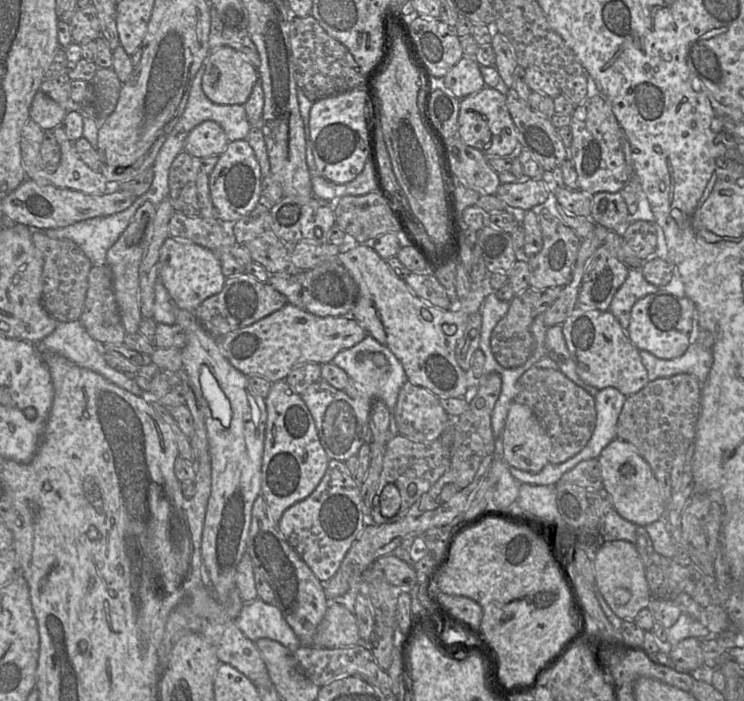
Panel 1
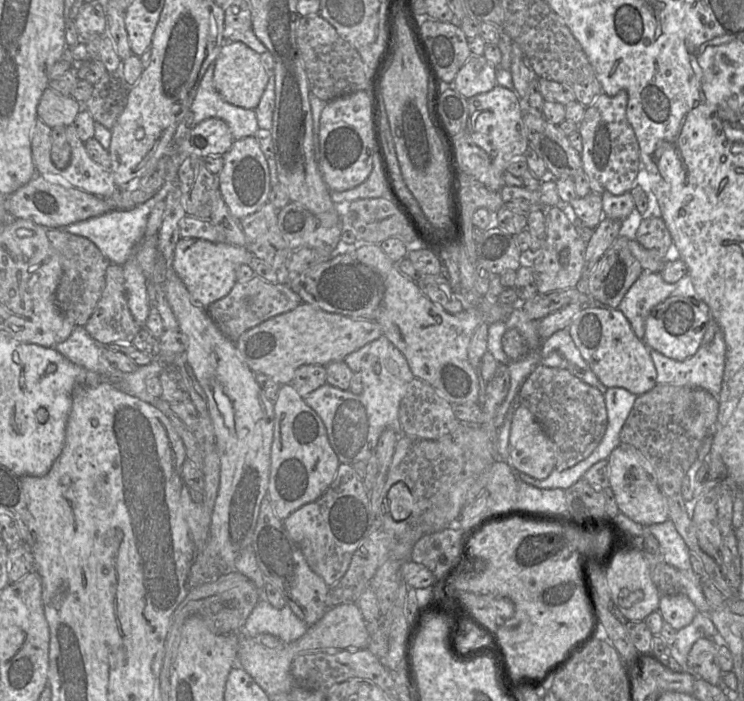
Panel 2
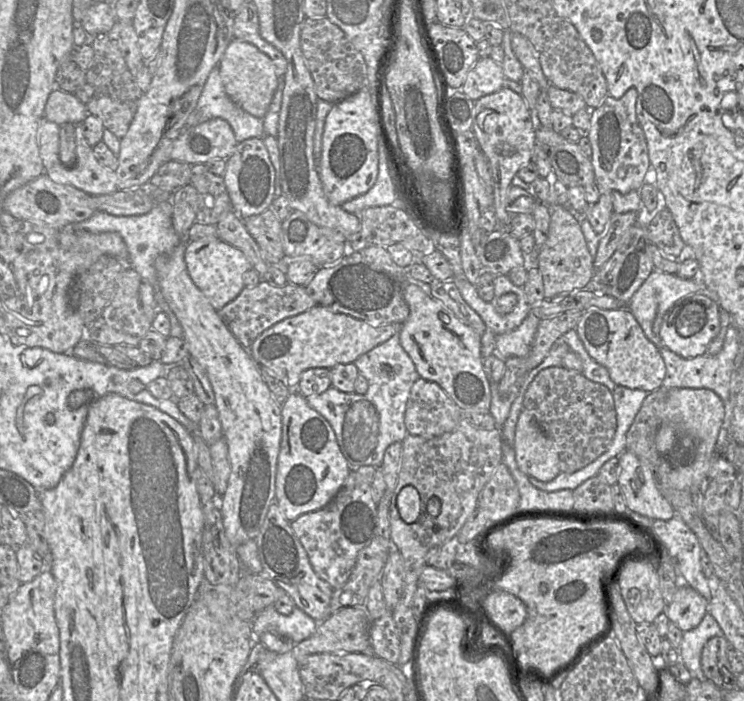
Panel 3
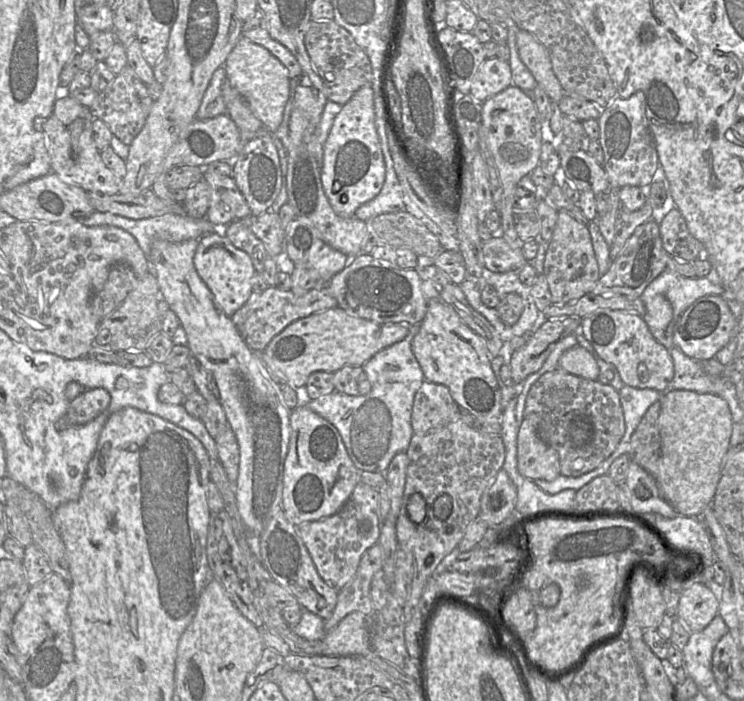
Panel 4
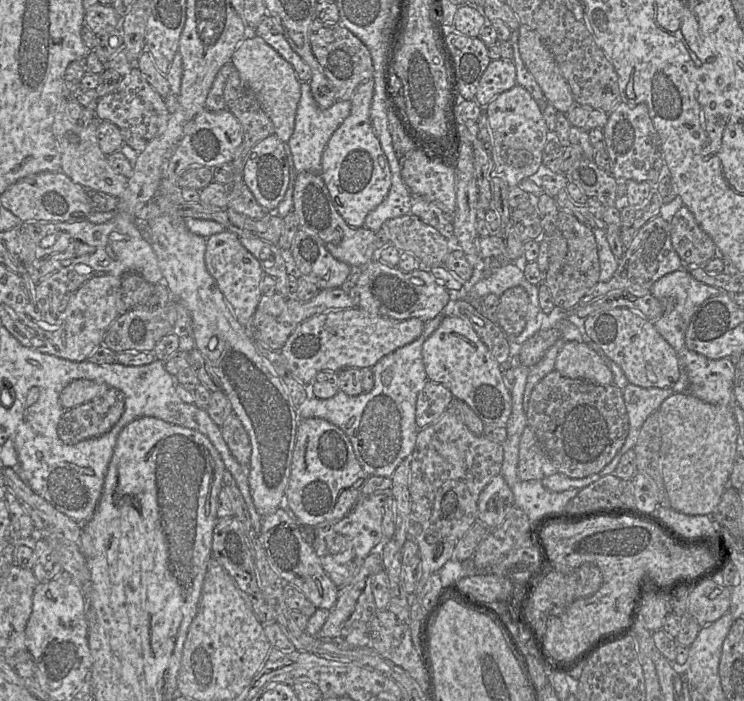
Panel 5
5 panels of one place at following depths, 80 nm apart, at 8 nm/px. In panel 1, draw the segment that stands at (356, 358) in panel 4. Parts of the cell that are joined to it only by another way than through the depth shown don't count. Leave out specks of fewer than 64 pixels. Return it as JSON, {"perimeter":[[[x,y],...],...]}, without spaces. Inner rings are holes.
{"perimeter":[[[290,303],[259,321],[215,337],[225,358],[237,370],[248,375],[258,375],[271,383],[284,381],[295,368],[306,364],[328,364],[342,350],[362,341],[367,331],[352,317],[320,317]]]}

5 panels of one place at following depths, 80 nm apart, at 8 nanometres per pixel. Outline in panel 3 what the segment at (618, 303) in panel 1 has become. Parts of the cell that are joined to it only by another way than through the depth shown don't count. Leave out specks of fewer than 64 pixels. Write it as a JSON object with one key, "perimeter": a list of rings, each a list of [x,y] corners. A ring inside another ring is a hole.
{"perimeter":[[[654,270],[629,300],[627,309],[634,315],[646,337],[659,349],[665,347],[660,337],[660,327],[664,316],[678,301],[694,294],[703,294],[718,303],[717,294],[709,291],[703,280],[683,279],[673,274]]]}

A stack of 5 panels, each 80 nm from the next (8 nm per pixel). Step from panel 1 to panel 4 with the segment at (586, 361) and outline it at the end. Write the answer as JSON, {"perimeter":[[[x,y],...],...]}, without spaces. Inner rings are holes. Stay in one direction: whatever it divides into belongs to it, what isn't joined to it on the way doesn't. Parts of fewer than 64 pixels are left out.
{"perimeter":[[[597,310],[583,317],[580,326],[584,338],[602,360],[615,367],[624,385],[666,391],[674,377],[673,359],[653,337],[643,317],[623,310]]]}

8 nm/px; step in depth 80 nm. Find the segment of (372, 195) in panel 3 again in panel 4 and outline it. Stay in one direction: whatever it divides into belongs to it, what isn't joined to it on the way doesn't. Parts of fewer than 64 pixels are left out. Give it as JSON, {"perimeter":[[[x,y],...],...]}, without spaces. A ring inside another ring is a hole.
{"perimeter":[[[384,153],[385,181],[379,194],[361,205],[354,216],[364,222],[385,213],[405,211],[402,189],[390,154]]]}

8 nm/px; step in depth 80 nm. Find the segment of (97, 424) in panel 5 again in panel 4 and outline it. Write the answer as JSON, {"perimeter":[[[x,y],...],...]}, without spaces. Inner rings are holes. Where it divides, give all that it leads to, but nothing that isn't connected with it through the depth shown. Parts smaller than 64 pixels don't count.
{"perimeter":[[[102,388],[86,390],[70,401],[66,414],[59,419],[58,428],[84,425],[103,413],[108,413],[111,395]]]}

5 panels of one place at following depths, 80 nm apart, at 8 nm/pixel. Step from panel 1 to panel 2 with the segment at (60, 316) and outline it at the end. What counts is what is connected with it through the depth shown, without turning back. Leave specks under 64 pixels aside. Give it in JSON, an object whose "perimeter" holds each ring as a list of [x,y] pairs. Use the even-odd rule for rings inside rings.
{"perimeter":[[[59,229],[47,231],[52,247],[60,256],[62,275],[55,292],[58,310],[75,324],[85,328],[101,298],[106,284],[106,271],[111,265],[96,245],[89,239]]]}

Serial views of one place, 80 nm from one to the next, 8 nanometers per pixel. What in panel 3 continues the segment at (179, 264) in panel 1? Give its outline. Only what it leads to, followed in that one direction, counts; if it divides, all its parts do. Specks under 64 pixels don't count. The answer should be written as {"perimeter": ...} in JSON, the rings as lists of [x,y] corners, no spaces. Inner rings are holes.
{"perimeter":[[[203,237],[186,242],[185,263],[192,281],[216,311],[241,293],[245,287],[243,275],[252,269],[251,263],[242,251],[219,237]]]}

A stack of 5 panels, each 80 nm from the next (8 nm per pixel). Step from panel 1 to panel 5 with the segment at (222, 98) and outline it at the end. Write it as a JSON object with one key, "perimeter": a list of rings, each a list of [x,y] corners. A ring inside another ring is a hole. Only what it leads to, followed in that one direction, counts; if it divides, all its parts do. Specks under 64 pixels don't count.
{"perimeter":[[[258,36],[244,39],[234,51],[230,62],[270,118],[274,135],[287,143],[294,131],[296,110],[301,97],[301,82],[292,65]]]}

